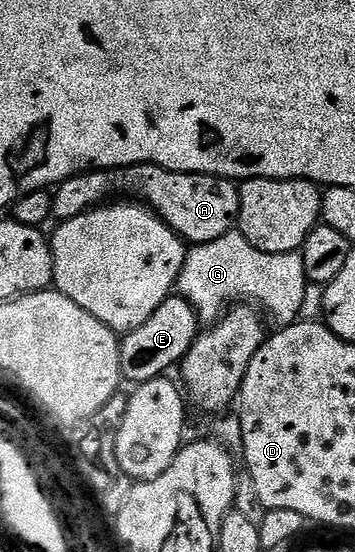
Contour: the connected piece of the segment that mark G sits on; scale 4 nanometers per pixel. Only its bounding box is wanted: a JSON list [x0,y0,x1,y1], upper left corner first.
[175,229,325,325]

